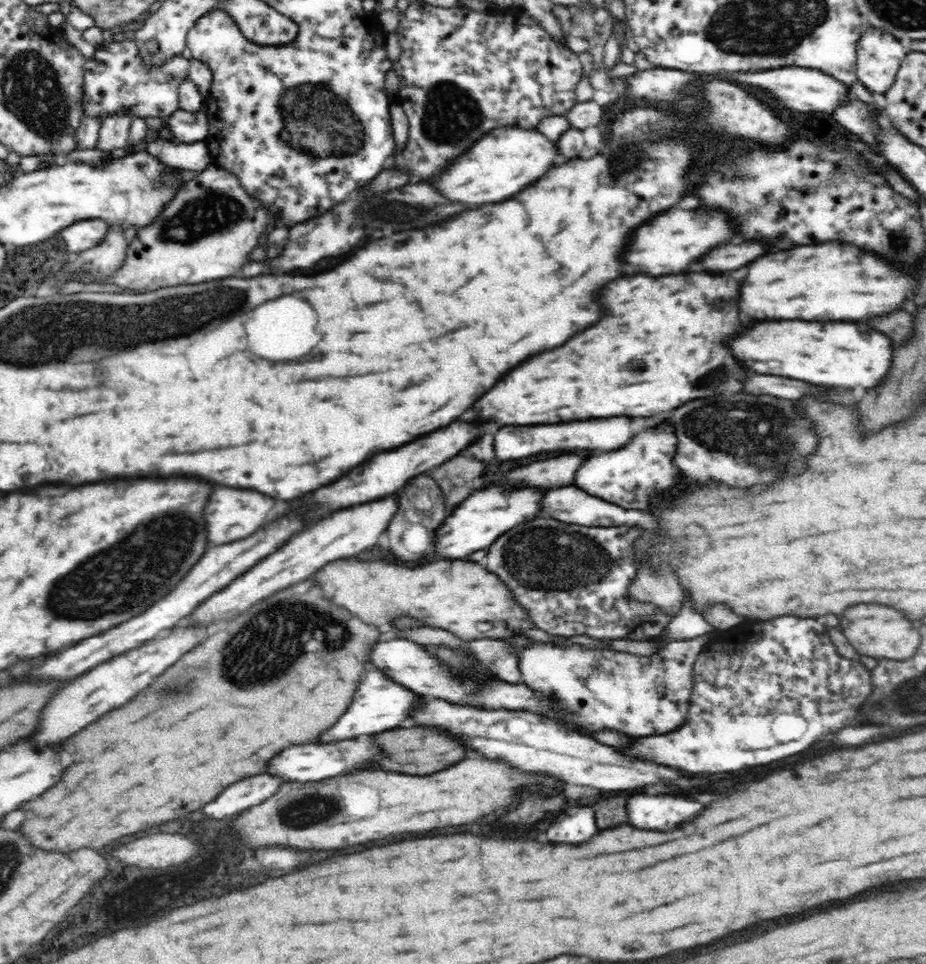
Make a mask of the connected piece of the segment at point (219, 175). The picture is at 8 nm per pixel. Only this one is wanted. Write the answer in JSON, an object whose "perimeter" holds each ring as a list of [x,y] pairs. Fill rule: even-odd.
{"perimeter":[[[212,160],[209,164],[196,178],[188,176],[188,182],[178,187],[158,218],[138,230],[134,242],[128,244],[124,264],[119,265],[112,278],[104,280],[106,286],[114,284],[144,292],[240,274],[250,252],[258,246],[260,236],[280,222],[280,214],[272,214],[258,198],[250,196],[234,174],[216,166]]]}

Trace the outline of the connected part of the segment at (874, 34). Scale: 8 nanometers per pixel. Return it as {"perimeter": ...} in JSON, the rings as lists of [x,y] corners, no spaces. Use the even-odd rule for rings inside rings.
{"perimeter":[[[871,27],[863,29],[857,44],[857,78],[871,93],[885,94],[906,55],[894,35]]]}

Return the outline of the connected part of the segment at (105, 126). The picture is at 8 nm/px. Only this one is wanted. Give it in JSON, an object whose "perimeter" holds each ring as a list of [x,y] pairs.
{"perimeter":[[[109,115],[102,120],[95,148],[112,151],[128,145],[128,134],[132,119],[126,115]]]}

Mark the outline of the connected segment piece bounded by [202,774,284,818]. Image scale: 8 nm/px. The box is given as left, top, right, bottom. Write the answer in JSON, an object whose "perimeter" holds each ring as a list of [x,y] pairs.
{"perimeter":[[[268,774],[240,780],[236,784],[230,784],[216,800],[208,802],[202,808],[202,812],[210,818],[224,818],[224,816],[238,814],[254,804],[260,804],[262,800],[266,800],[266,796],[272,796],[282,782],[284,780],[268,776]]]}

